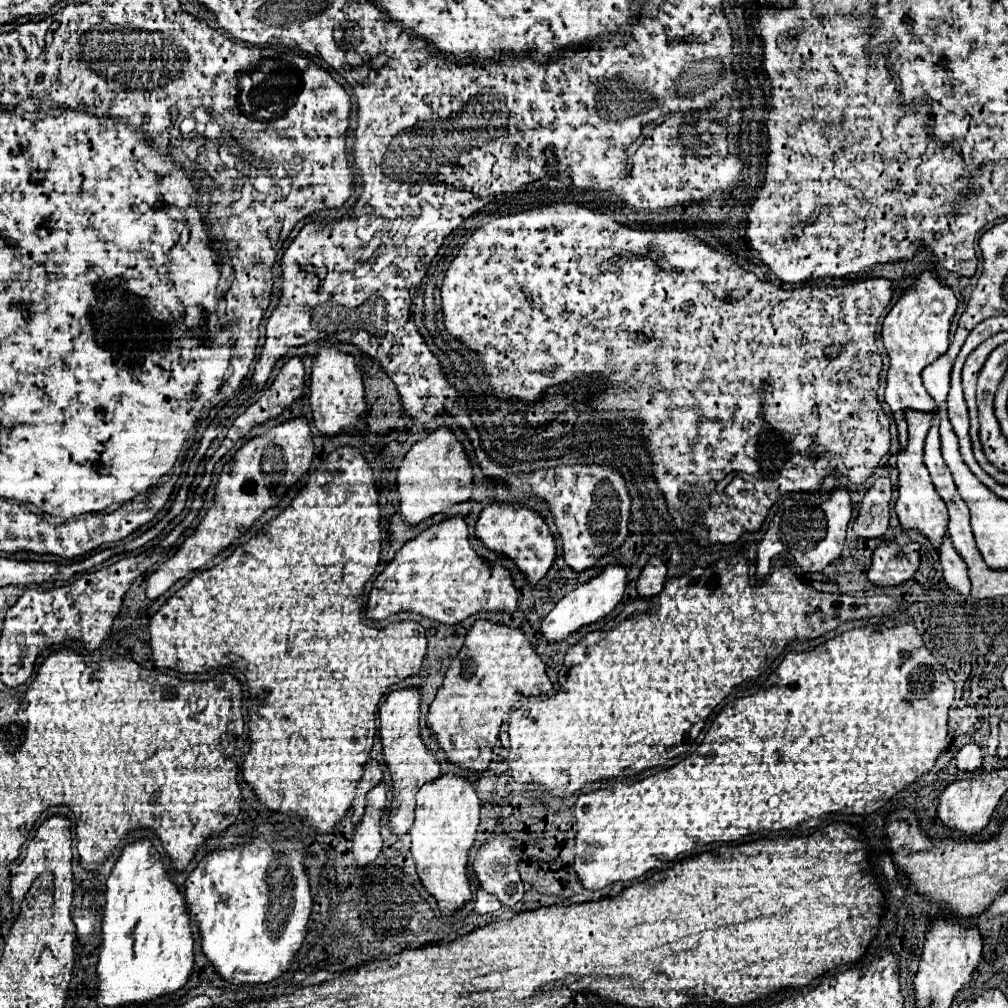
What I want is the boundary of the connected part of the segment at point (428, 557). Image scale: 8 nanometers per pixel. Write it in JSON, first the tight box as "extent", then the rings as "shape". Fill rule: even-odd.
{"extent":[366,515,518,625],"shape":[[[458,515],[428,527],[396,553],[394,561],[386,565],[372,585],[366,619],[382,621],[390,615],[410,611],[442,625],[456,625],[476,613],[514,613],[518,607],[516,599],[518,593],[510,573],[502,565],[486,565],[474,553],[468,541],[468,525]]]}

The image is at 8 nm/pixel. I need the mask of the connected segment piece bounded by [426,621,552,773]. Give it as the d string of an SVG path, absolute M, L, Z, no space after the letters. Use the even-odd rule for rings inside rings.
M476 621L470 633L466 635L460 653L452 659L444 675L444 683L438 689L436 699L428 709L426 727L436 735L440 749L446 753L446 761L456 763L468 771L484 773L492 761L492 747L498 741L498 731L504 715L510 713L510 709L516 705L518 699L548 695L548 693L552 693L552 681L546 675L546 665L536 655L526 635L514 627L496 625L490 621Z

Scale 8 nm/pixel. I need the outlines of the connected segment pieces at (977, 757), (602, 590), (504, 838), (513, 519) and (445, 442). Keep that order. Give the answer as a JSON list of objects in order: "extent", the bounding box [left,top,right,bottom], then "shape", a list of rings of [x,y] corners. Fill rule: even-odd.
[{"extent":[956,743,982,771],"shape":[[[976,743],[964,745],[956,755],[956,767],[960,771],[978,771],[982,767],[982,749]]]},{"extent":[542,565,626,643],"shape":[[[610,565],[606,567],[598,577],[590,579],[588,583],[576,587],[572,593],[568,593],[566,597],[562,597],[556,607],[546,615],[546,619],[542,621],[542,635],[548,643],[562,643],[566,641],[572,633],[580,631],[586,625],[598,623],[600,619],[604,619],[620,601],[626,589],[626,569],[620,565]]]},{"extent":[474,835,526,907],"shape":[[[490,835],[488,843],[480,847],[474,863],[482,889],[508,907],[514,907],[518,901],[522,901],[526,891],[516,869],[518,855],[514,853],[512,843],[514,841],[508,835]]]},{"extent":[474,503,556,585],"shape":[[[488,503],[480,513],[474,535],[486,549],[512,559],[530,585],[536,585],[556,559],[556,543],[552,533],[548,531],[548,525],[538,513],[530,509],[518,509],[516,505],[508,503]]]},{"extent":[396,427,472,525],"shape":[[[446,427],[430,433],[426,439],[418,441],[404,457],[398,469],[396,489],[400,495],[400,515],[406,525],[418,525],[448,507],[468,501],[472,495],[472,467],[464,453],[464,447],[456,441],[454,433]]]}]

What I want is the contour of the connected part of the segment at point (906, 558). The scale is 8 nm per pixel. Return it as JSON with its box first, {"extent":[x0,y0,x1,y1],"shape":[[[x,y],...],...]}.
{"extent":[868,541,920,587],"shape":[[[882,541],[882,545],[874,551],[868,579],[876,587],[894,587],[912,579],[918,567],[920,567],[918,543],[896,545],[892,541]]]}

